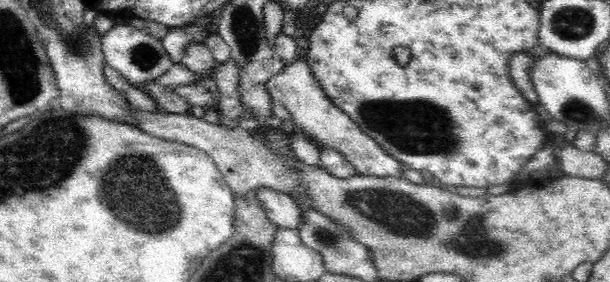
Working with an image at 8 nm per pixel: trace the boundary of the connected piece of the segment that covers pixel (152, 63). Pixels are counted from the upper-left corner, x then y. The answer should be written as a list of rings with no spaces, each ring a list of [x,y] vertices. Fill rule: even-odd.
[[[120,22],[102,37],[102,50],[106,64],[126,78],[129,84],[155,81],[174,65],[159,39]]]

